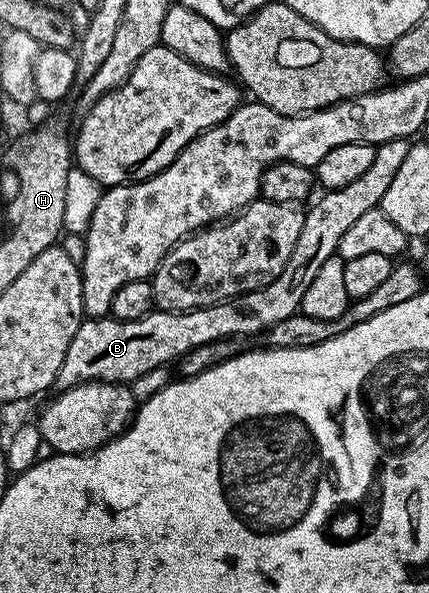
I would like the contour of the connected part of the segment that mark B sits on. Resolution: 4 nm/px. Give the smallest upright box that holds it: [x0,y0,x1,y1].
[54,138,410,391]

